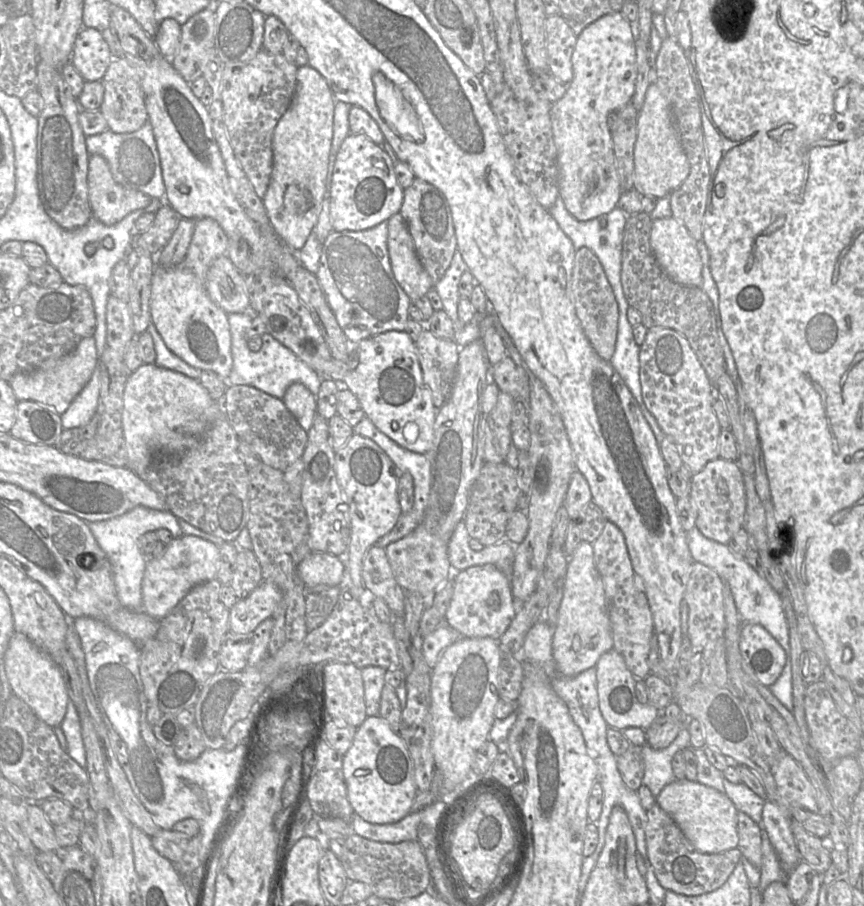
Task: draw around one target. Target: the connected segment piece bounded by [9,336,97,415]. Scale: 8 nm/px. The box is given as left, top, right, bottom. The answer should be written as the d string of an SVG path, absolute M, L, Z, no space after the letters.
M93 336L83 338L68 354L43 362L30 372L18 372L9 381L16 399L31 400L53 409L57 414L63 414L75 397L90 380L97 364L96 343Z

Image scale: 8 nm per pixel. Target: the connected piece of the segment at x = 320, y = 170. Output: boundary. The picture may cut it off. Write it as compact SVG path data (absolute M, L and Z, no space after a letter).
M308 65L298 67L293 99L274 129L273 171L263 204L275 233L293 251L306 243L325 198L335 102L317 70Z

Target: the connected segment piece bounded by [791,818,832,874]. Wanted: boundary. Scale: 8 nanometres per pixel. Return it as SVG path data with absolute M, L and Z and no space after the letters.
M795 819L791 830L802 861L807 862L819 874L824 874L832 864L830 850L823 846L822 839L807 832Z

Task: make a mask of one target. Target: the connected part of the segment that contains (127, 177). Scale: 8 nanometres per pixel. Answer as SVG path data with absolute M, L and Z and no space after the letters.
M149 121L135 132L115 133L108 129L100 134L86 136L85 142L90 156L97 154L107 161L111 174L118 184L125 188L138 190L151 198L165 197L166 188L160 157Z

